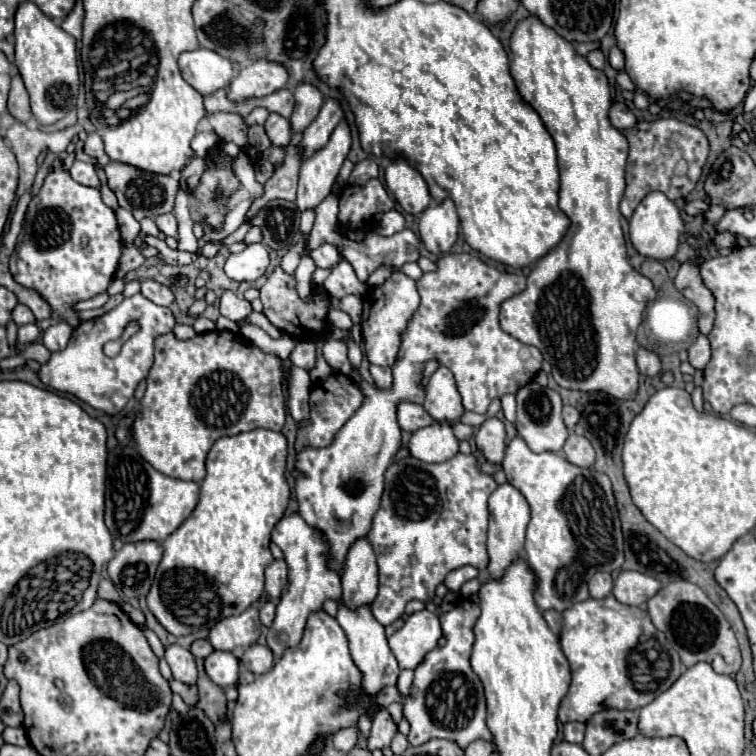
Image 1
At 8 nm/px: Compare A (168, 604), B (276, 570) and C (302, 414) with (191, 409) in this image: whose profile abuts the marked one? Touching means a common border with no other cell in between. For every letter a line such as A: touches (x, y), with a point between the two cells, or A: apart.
A: touches (232, 435)
B: apart
C: touches (285, 393)

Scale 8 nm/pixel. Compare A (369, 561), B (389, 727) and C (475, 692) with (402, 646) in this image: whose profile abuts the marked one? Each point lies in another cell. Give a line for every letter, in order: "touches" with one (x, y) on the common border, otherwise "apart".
A: apart
B: apart
C: touches (423, 657)

